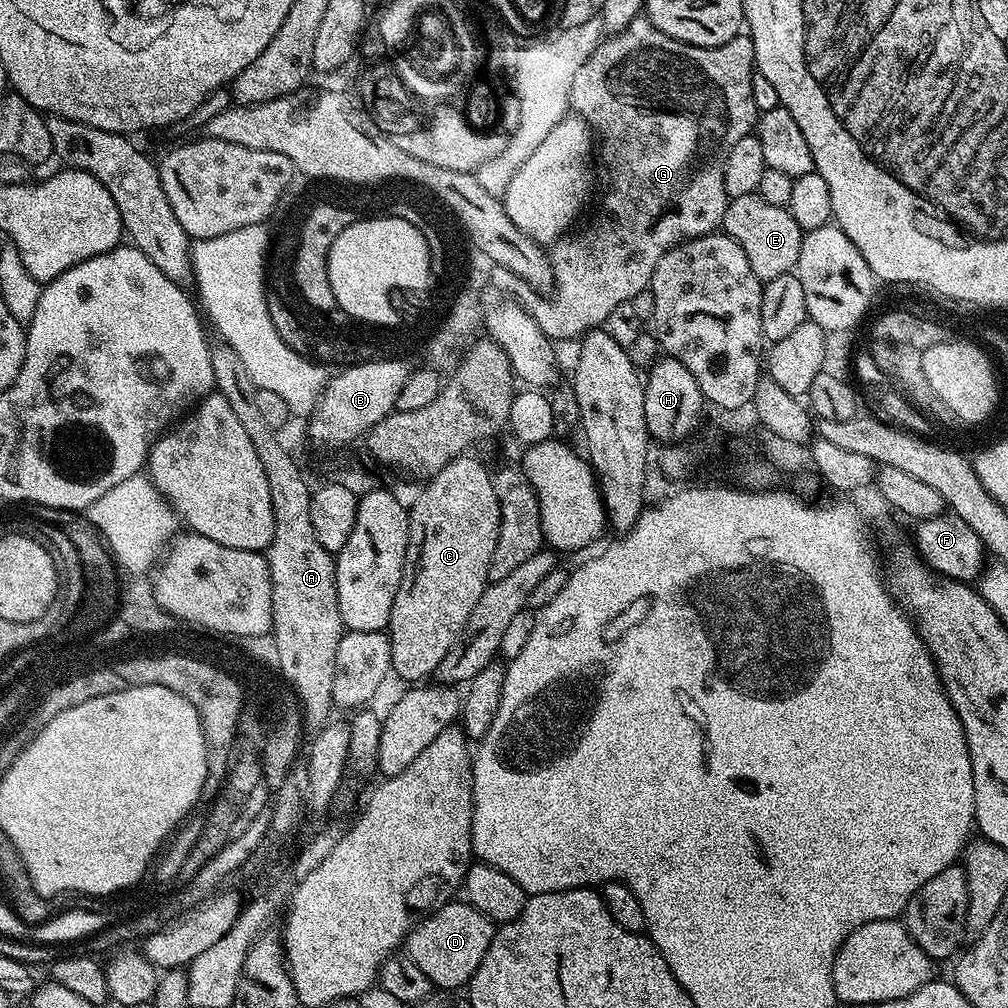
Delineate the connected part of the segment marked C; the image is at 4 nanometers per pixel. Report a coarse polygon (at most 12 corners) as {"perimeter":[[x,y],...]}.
{"perimeter":[[455,456],[410,504],[387,627],[427,681],[490,583],[501,493]]}

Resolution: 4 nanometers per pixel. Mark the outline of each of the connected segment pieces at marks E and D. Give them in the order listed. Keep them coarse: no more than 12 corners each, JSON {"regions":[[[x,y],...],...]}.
{"regions":[[[759,194],[733,196],[723,231],[762,282],[792,272],[804,233]],[[467,902],[443,904],[406,941],[440,990],[472,981],[494,925]]]}

